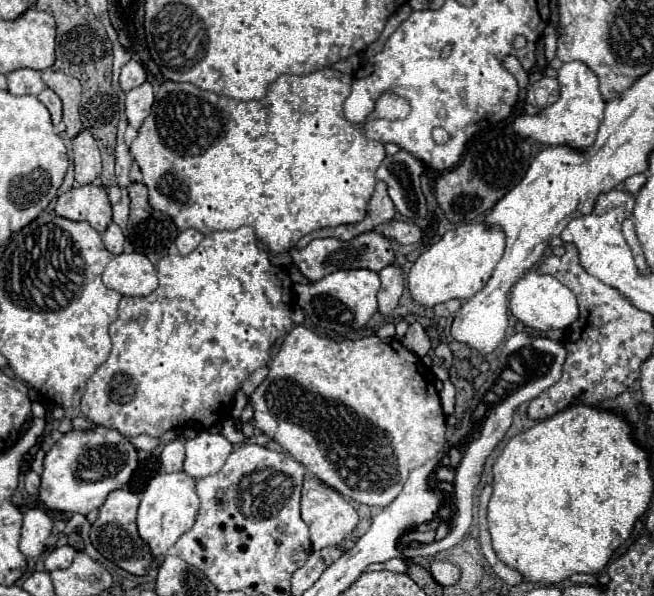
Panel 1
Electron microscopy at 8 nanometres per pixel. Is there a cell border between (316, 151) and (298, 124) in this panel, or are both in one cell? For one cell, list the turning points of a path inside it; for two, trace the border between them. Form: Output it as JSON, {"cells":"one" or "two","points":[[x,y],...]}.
{"cells":"one","points":[[303,136]]}

